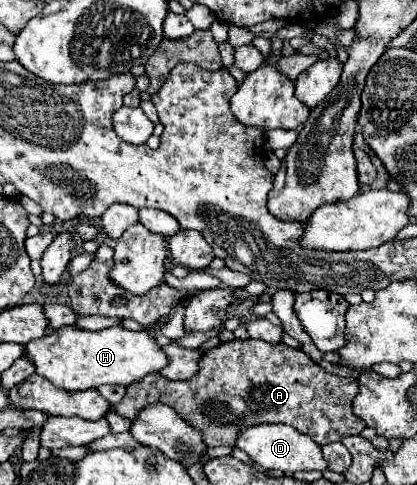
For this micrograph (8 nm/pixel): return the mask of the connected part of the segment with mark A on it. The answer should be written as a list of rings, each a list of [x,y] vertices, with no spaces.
[[[233,339],[227,343],[221,343],[215,349],[209,349],[201,357],[201,371],[187,379],[187,381],[169,381],[161,373],[149,373],[143,381],[129,385],[125,397],[119,403],[113,403],[109,411],[119,413],[121,417],[135,419],[141,409],[163,403],[175,409],[189,425],[195,425],[203,433],[203,441],[209,447],[217,445],[229,445],[235,447],[235,433],[239,429],[257,425],[261,421],[285,421],[291,427],[295,427],[299,433],[309,435],[317,445],[327,445],[333,441],[341,441],[345,435],[359,435],[365,425],[363,421],[353,413],[353,399],[359,393],[359,383],[353,379],[341,379],[337,375],[327,373],[321,365],[311,361],[301,349],[291,349],[285,343],[279,345],[267,345],[265,341],[255,339]]]

